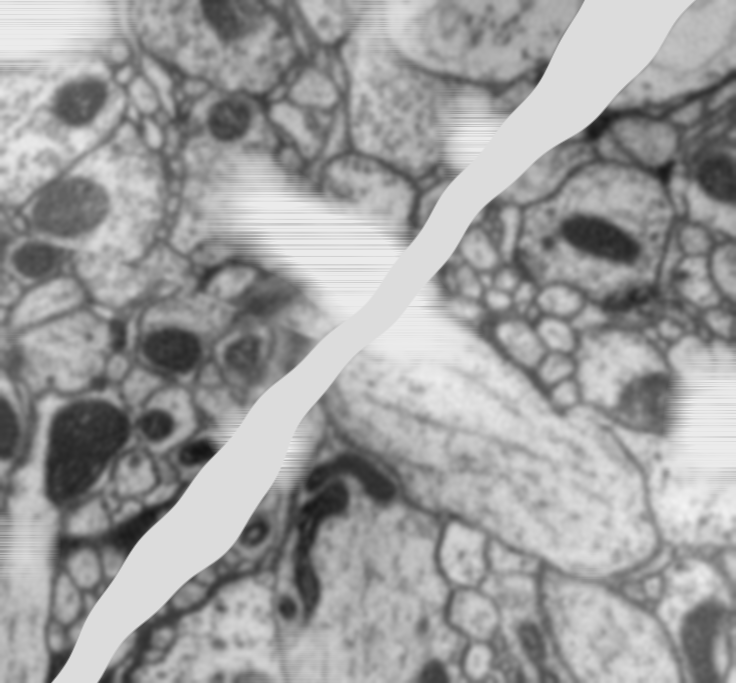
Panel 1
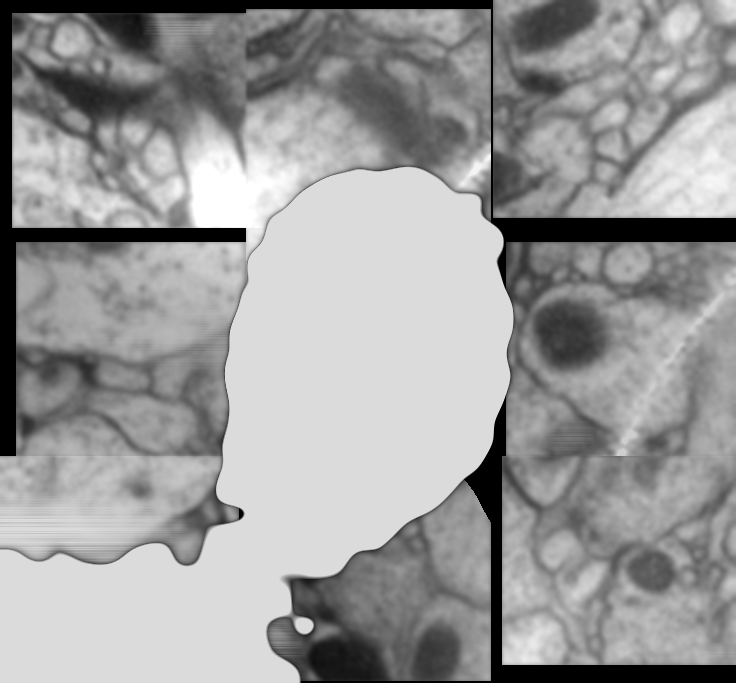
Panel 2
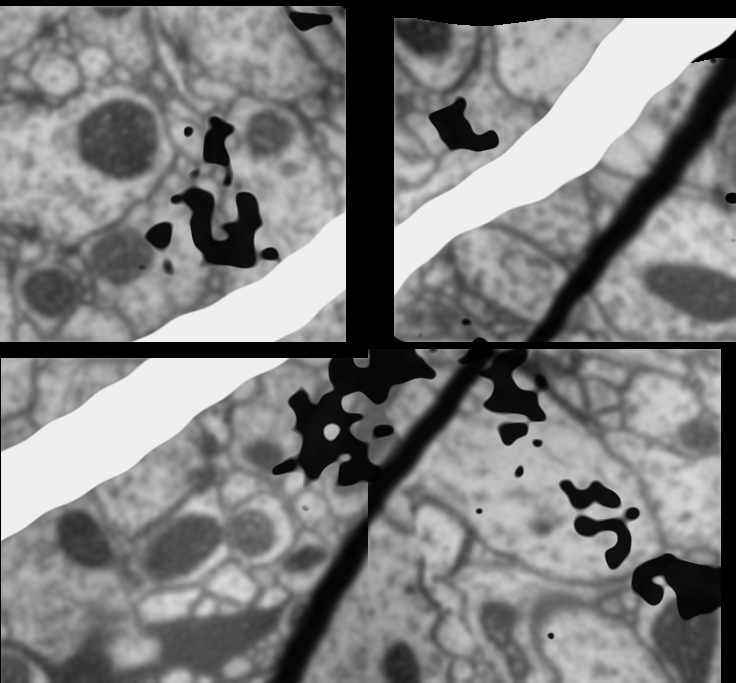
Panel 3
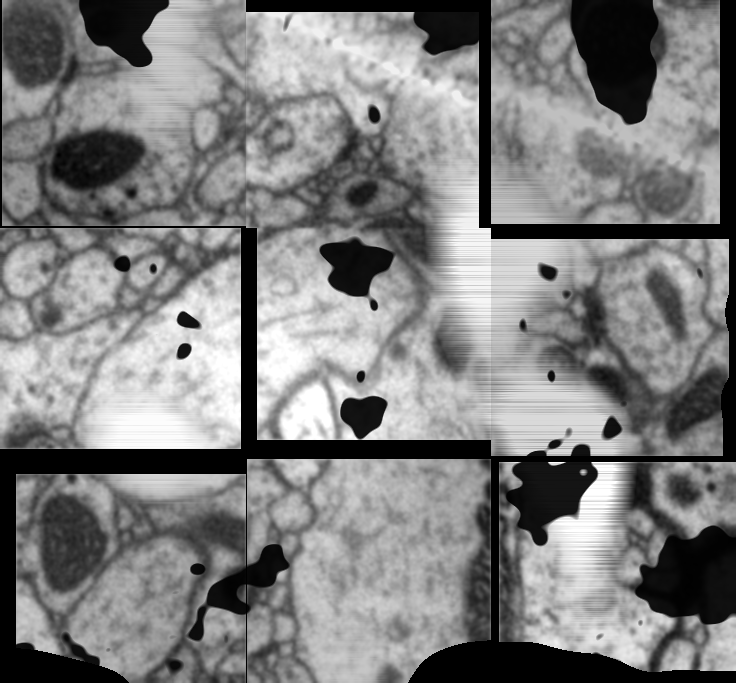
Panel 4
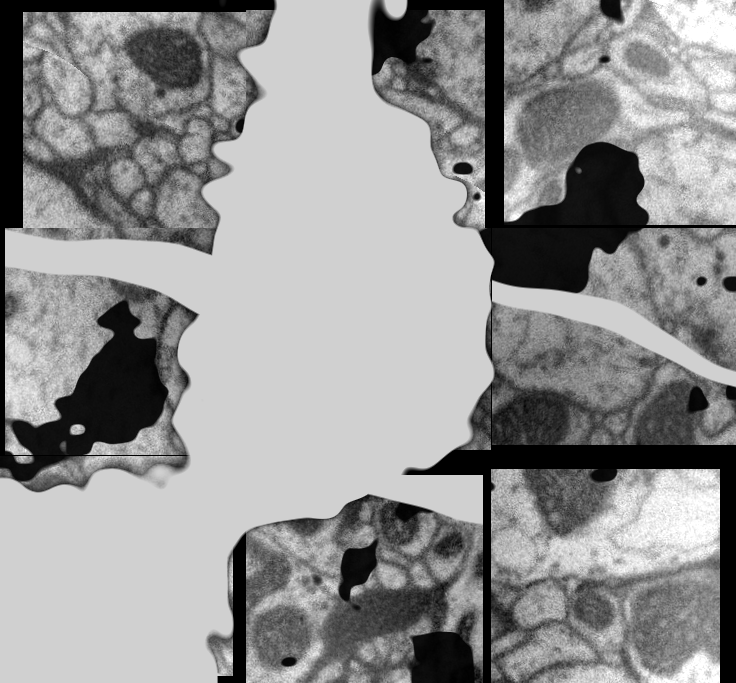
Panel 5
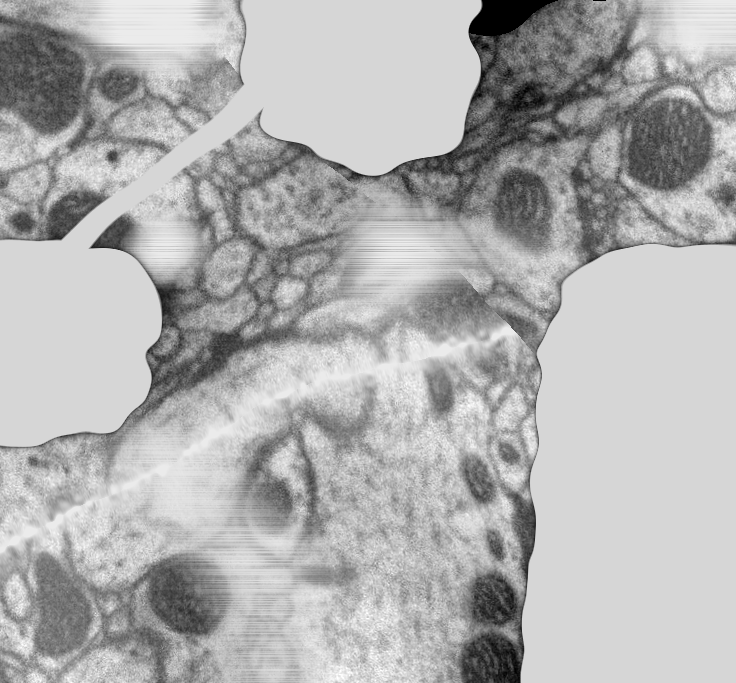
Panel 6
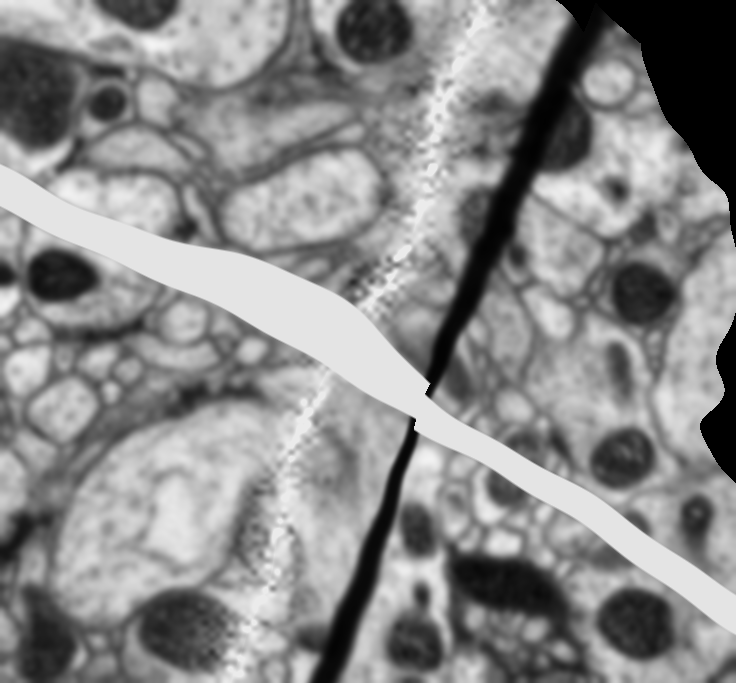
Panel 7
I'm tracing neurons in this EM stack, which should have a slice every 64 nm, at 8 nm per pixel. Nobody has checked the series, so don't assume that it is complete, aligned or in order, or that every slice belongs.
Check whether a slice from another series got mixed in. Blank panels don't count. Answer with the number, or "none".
none

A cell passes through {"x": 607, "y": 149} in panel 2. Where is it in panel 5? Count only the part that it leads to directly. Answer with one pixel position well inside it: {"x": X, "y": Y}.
{"x": 124, "y": 176}

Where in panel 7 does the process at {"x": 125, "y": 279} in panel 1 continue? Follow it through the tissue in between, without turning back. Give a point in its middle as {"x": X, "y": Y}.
{"x": 558, "y": 252}

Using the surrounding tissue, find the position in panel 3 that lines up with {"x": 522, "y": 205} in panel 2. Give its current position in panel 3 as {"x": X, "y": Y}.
{"x": 665, "y": 462}

